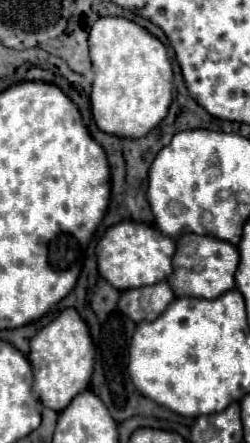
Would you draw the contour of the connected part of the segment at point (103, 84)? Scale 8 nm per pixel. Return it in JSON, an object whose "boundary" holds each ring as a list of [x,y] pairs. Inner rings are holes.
{"boundary":[[[101,17],[91,27],[89,53],[95,71],[91,109],[101,131],[141,137],[165,119],[173,99],[173,69],[165,45],[155,35],[129,19]]]}

